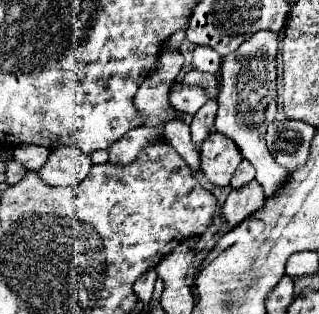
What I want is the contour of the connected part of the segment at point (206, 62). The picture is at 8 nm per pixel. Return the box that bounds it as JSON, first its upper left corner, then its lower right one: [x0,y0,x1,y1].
[192,47,220,73]

